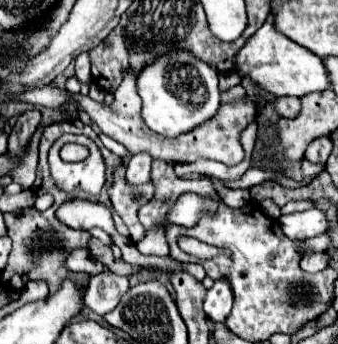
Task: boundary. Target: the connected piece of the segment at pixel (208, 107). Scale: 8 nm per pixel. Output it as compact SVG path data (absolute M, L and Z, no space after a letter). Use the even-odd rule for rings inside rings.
M179 52L177 56L163 56L163 58L157 58L153 64L147 64L141 74L137 76L137 92L143 100L143 120L145 124L155 132L155 134L161 134L161 136L181 136L181 134L187 134L191 132L193 128L197 128L199 124L211 120L217 110L219 110L221 93L217 88L217 72L213 68L209 68L205 62L197 60L195 56L187 54L187 52ZM177 66L191 66L199 72L201 80L203 80L203 86L207 88L207 94L205 94L205 102L203 104L187 104L187 102L177 102L177 96L169 90L169 78L173 74L173 70Z

